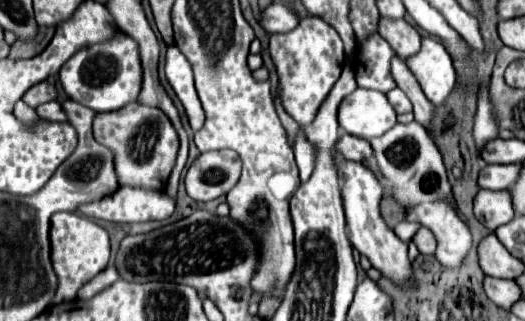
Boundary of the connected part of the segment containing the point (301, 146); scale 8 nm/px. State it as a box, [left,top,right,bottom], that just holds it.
[295,130,315,183]

